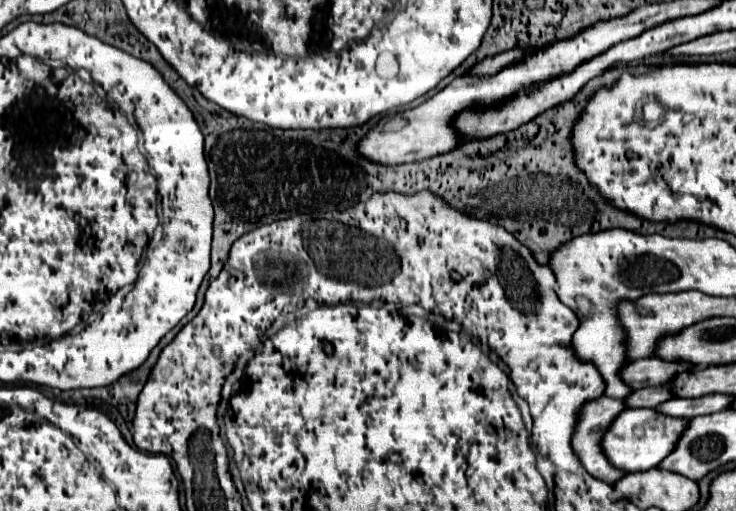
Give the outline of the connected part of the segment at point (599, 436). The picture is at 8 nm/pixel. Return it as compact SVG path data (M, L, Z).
M610 396L598 398L596 402L590 402L588 406L582 408L580 422L578 422L578 426L576 426L576 434L574 434L574 440L572 440L572 446L576 446L576 454L578 454L580 462L584 462L586 470L588 470L592 476L596 476L596 478L600 478L600 480L604 480L604 482L608 482L608 484L614 484L614 482L618 482L622 476L626 476L624 470L618 470L618 468L614 468L614 466L608 462L608 458L606 458L606 454L604 454L604 448L602 448L604 434L610 430L612 422L618 418L618 414L624 412L624 410L628 410L626 402L624 402L624 400L618 400L618 398L610 398Z

